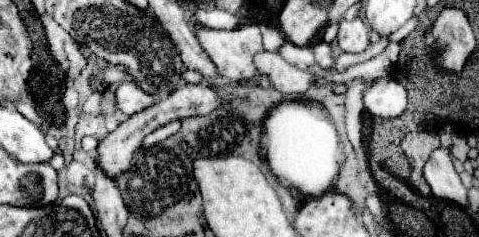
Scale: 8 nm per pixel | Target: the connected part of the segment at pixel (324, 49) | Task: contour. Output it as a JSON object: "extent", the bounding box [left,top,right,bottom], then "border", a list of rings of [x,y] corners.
{"extent":[311,43,333,69],"border":[[[315,43],[311,45],[315,51],[315,61],[321,69],[329,69],[333,65],[333,55],[331,55],[331,45],[329,43]]]}

